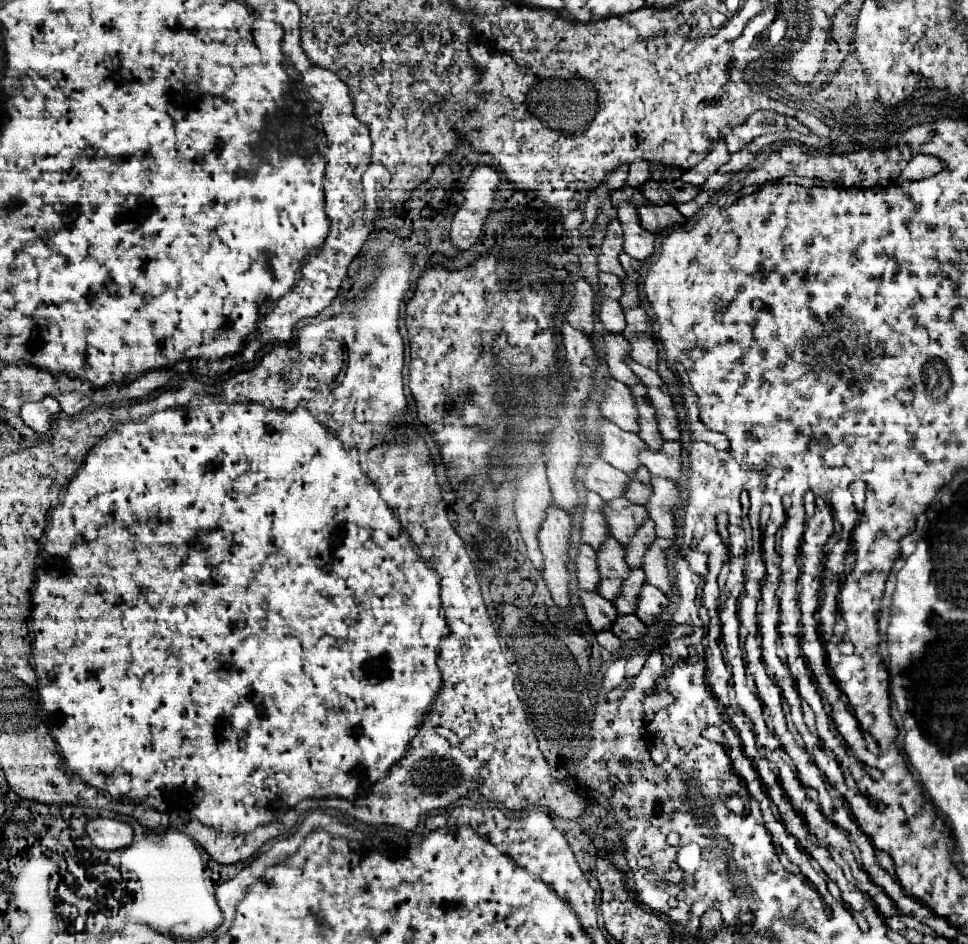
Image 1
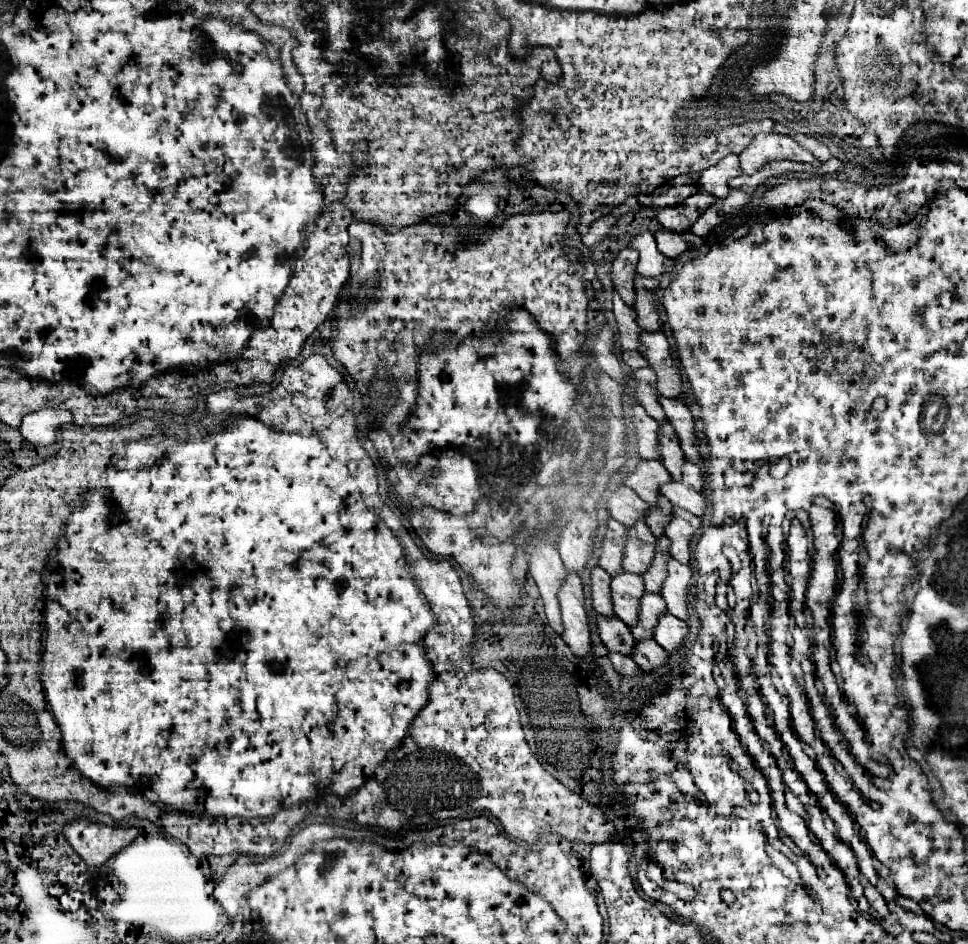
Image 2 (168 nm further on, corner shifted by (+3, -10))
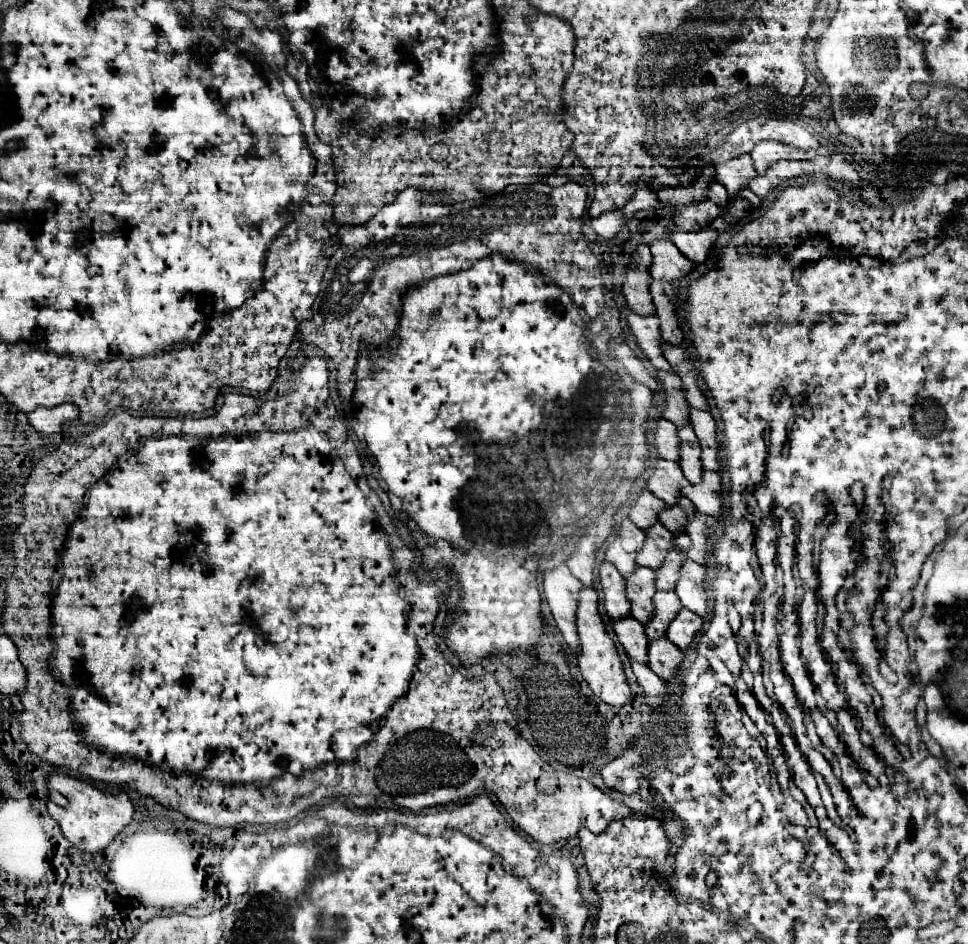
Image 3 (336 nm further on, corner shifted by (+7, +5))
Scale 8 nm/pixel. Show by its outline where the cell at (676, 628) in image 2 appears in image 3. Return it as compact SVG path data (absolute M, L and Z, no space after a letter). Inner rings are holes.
M682 609L682 611L670 621L670 625L668 625L668 629L666 629L666 637L668 637L676 647L680 647L680 649L684 651L684 649L690 647L692 637L700 631L700 627L702 627L702 619L700 619L696 613L692 613L692 611L688 611L688 609Z

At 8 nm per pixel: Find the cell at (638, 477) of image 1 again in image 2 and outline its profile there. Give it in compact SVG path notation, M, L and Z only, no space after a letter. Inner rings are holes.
M658 496L658 504L650 508L650 514L646 516L646 524L650 526L652 534L656 538L664 536L664 528L668 526L668 520L672 520L672 504L666 496Z

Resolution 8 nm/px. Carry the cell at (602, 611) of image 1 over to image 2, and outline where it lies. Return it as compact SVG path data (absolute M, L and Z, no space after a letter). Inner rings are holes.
M598 616L598 630L600 630L602 642L610 652L632 656L632 644L636 644L636 640L632 638L632 632L628 632L628 626L620 618Z

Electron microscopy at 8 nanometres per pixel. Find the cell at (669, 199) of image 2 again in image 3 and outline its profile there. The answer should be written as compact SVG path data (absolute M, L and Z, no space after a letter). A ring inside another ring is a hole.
M712 167L702 171L702 175L690 185L678 185L678 187L664 185L656 191L658 201L660 203L670 203L670 205L688 205L688 203L698 201L698 199L702 201L706 197L710 179L712 179Z

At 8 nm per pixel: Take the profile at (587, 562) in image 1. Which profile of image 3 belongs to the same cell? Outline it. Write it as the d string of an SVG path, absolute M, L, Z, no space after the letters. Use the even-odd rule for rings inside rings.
M604 561L600 565L600 585L604 591L604 609L612 619L620 619L630 615L628 613L628 599L624 597L624 577L618 573L618 569Z

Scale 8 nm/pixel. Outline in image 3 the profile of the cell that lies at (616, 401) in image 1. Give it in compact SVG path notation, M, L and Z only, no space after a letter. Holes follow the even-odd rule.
M656 419L654 425L656 425L656 429L654 429L654 445L656 445L658 455L662 459L676 461L676 457L678 457L678 449L676 449L676 425L666 421L666 419Z

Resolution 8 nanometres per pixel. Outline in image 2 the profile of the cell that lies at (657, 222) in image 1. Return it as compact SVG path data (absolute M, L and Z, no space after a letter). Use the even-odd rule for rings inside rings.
M662 230L662 232L656 232L654 236L656 236L658 250L662 254L666 254L668 258L678 258L682 252L690 250L692 246L700 248L700 238L694 236L692 232L676 234L676 232L670 232L670 230Z

